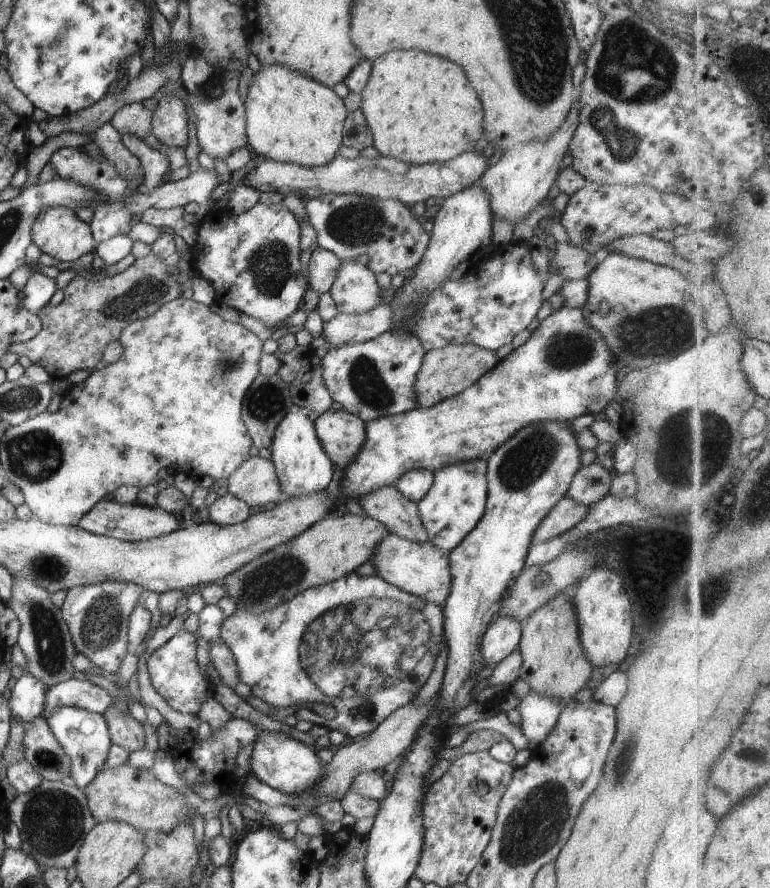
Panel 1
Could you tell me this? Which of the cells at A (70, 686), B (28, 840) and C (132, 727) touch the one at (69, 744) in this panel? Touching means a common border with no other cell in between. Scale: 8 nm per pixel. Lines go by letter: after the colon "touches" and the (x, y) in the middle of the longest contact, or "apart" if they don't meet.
A: touches (73, 706)
B: touches (77, 785)
C: touches (106, 727)

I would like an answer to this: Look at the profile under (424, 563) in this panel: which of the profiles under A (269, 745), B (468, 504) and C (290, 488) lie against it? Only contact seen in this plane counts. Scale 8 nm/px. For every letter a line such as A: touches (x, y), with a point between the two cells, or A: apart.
A: apart
B: touches (437, 547)
C: apart

